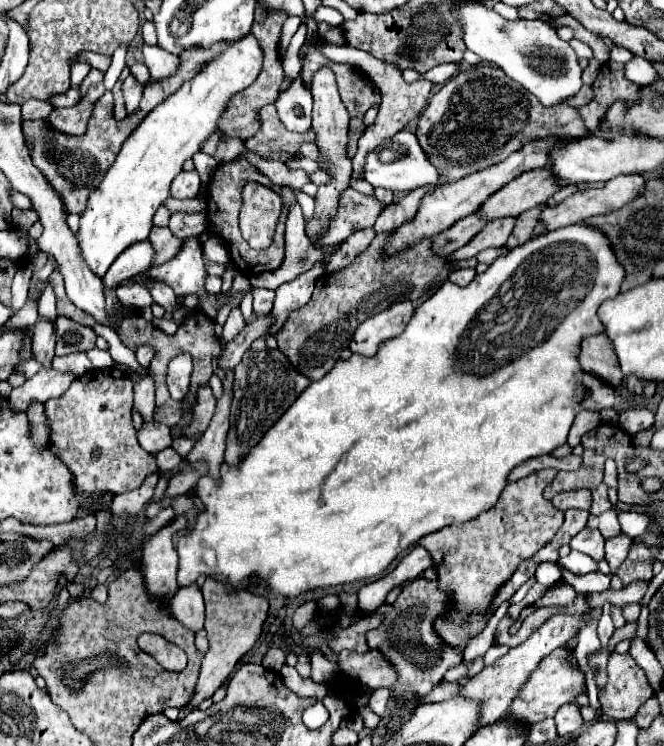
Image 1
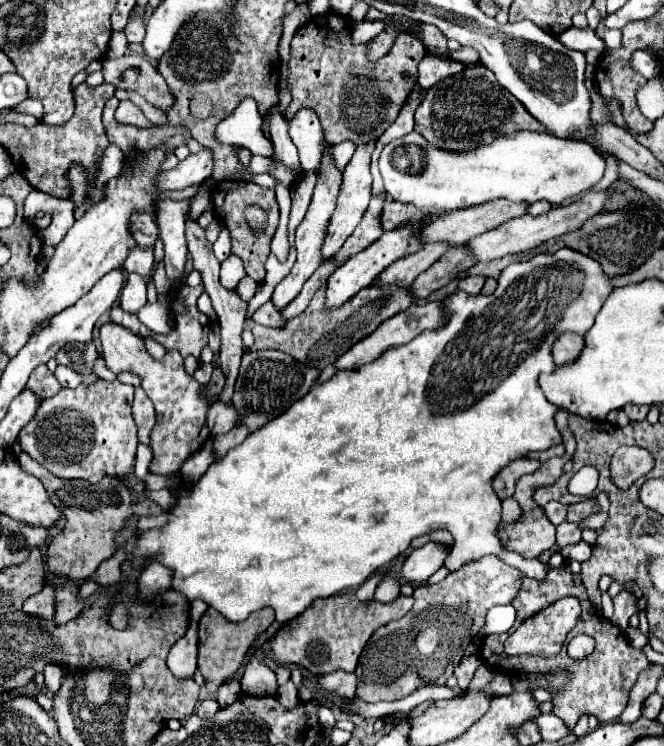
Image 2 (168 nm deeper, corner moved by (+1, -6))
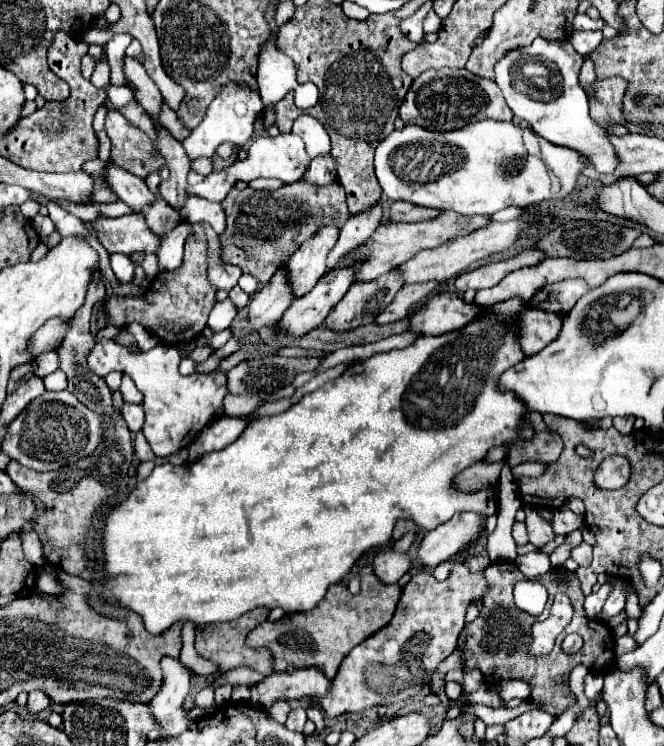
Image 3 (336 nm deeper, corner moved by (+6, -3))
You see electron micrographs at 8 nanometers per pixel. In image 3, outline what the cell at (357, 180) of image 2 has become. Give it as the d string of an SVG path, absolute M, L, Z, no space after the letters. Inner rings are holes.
M327 224L311 236L311 240L303 242L297 252L291 256L289 270L289 282L295 292L295 296L307 294L315 282L325 274L325 256L335 246L335 240L339 238L339 224Z

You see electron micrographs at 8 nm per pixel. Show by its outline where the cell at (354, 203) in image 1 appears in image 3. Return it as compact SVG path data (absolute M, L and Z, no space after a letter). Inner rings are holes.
M393 202L389 214L391 214L391 222L421 222L421 220L435 218L439 210L415 206L409 202Z

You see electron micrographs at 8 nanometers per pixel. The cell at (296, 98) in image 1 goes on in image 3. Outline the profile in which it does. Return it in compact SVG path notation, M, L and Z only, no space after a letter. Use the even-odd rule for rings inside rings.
M301 114L295 122L293 122L293 134L301 136L305 142L305 150L311 158L319 156L319 154L327 154L331 150L329 144L329 136L323 128L323 124L319 120L315 120L309 114Z

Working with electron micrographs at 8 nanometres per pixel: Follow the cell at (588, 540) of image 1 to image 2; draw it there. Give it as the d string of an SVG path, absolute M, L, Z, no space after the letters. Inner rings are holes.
M580 541L580 543L576 543L576 545L568 545L568 547L564 547L562 551L560 551L560 555L566 559L566 561L586 561L586 559L590 559L590 555L592 555L592 547L588 545L588 543L584 543L584 541Z

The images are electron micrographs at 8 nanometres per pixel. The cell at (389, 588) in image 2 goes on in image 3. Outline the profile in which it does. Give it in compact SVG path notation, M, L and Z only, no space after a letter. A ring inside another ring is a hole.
M381 550L373 558L373 572L383 584L397 582L409 570L409 558L405 554L395 554L393 550Z

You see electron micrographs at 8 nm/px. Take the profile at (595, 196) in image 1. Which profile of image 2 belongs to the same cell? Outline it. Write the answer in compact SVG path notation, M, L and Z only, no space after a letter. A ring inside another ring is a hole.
M588 191L582 199L578 199L576 203L572 203L568 207L552 207L548 213L538 215L538 217L522 215L522 217L516 217L512 221L506 221L500 227L496 227L492 231L486 231L486 233L466 241L464 247L474 257L476 263L488 263L488 261L500 259L500 257L504 257L508 253L530 251L530 249L542 245L548 239L560 237L560 235L564 235L568 231L576 231L576 227L580 227L580 223L584 223L584 219L590 219L596 213L600 213L600 209L604 207L604 201L606 201L606 193L592 193L592 191Z

